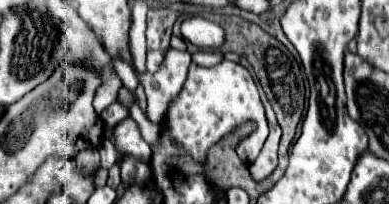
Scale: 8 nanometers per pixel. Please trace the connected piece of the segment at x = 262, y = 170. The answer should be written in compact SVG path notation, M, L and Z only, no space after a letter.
M268 118L268 124L270 124L270 136L260 152L260 156L250 164L250 174L256 178L256 180L264 180L272 174L272 170L276 168L276 162L278 162L278 142L280 142L280 126L276 122L276 118Z

